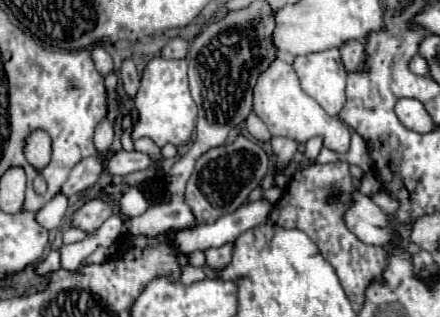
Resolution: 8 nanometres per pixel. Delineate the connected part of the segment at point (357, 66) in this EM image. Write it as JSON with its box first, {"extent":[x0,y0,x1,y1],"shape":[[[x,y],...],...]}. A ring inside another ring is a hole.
{"extent":[341,41,369,73],"shape":[[[351,41],[351,45],[343,45],[341,57],[345,63],[345,69],[351,73],[363,73],[369,69],[367,65],[367,55],[365,55],[365,43],[361,41]]]}

